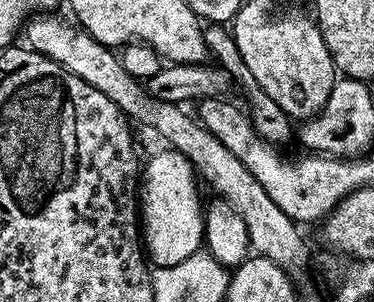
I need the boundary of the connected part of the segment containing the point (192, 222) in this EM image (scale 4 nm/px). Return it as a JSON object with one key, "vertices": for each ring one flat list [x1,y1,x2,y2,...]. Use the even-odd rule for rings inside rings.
{"vertices":[[164,147,161,153,156,153,148,161,148,166,143,166,142,169,142,180,138,185,138,217,142,222,142,245,146,250,147,256,150,258,151,264,153,266,165,266,174,265,180,263,182,260,186,259,190,255,194,255,202,249,205,244,204,239,204,214,206,212,205,206,202,204,200,206,200,193,196,190,196,181,198,182,198,174,195,169,192,168,191,161,187,157,184,157,181,153,176,152,175,149,171,147]]}

